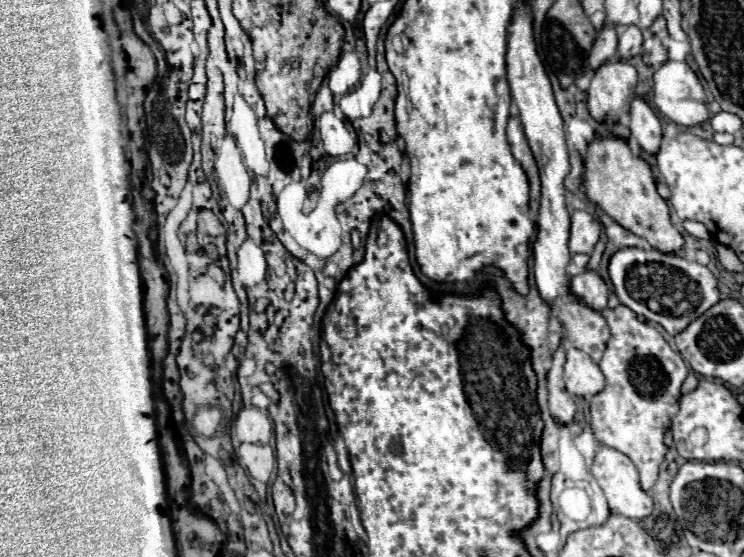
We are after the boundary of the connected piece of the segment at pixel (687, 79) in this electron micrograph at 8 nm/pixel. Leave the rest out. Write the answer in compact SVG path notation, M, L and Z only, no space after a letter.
M666 61L654 73L654 105L658 111L674 121L680 127L694 127L702 125L708 119L708 105L704 89L696 77L696 73L688 67L686 61Z

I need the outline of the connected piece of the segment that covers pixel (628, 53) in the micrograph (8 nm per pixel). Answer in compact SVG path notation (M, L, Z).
M624 27L618 31L618 57L628 61L642 51L642 31L638 27Z

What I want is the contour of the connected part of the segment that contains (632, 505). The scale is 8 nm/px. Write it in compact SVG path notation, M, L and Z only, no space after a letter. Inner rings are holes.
M600 447L596 451L596 457L594 457L592 475L596 477L598 485L602 487L612 513L618 513L618 515L624 515L624 517L630 517L630 519L636 519L636 521L640 521L640 519L644 519L652 513L652 509L654 509L652 497L640 487L636 465L624 453L610 449L610 447Z

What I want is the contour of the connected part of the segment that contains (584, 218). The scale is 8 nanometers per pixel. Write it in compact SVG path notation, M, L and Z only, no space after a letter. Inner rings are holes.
M572 211L570 229L570 251L572 253L592 253L600 237L600 221L586 211Z

